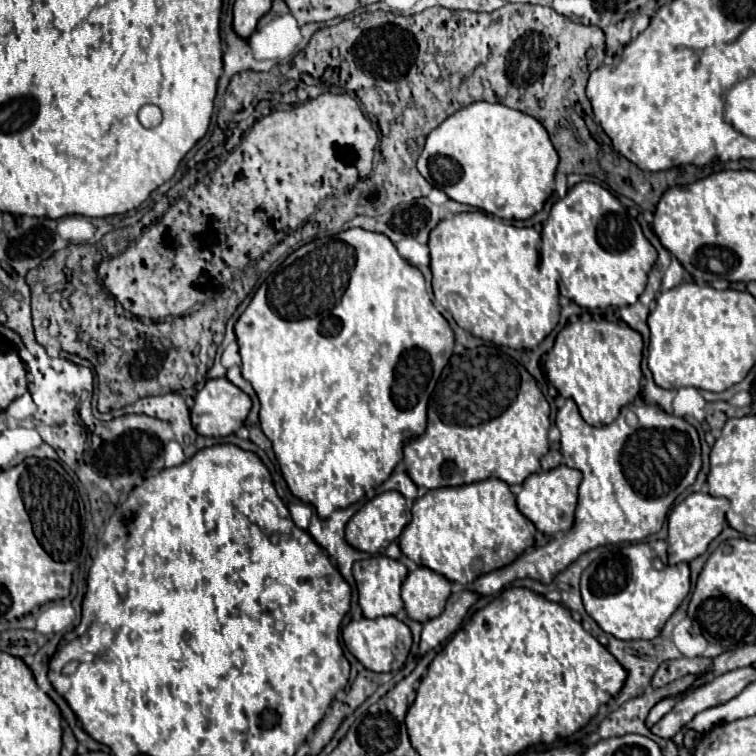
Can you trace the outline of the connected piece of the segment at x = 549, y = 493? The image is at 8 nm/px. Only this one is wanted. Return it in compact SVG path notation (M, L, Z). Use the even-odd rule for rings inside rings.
M565 464L549 470L549 472L535 472L523 482L523 490L517 496L517 508L525 518L529 518L537 530L547 536L557 532L565 532L575 522L575 506L577 506L577 488L581 482L581 472L569 468Z

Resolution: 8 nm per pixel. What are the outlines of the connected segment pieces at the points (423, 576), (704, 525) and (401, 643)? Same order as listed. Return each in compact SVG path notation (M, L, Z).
M425 566L411 570L401 586L405 610L409 618L417 622L437 618L441 614L441 608L445 608L445 600L449 598L449 594L451 582Z
M693 492L683 502L673 506L669 514L669 538L667 538L669 564L691 562L693 558L701 556L711 544L711 540L717 538L719 532L723 530L725 510L727 510L725 498L713 498L711 494L705 494L705 492Z
M381 616L375 620L369 618L361 618L361 620L353 620L343 628L343 640L347 650L369 670L373 672L391 672L391 670L399 670L411 650L411 630L397 620L395 616Z

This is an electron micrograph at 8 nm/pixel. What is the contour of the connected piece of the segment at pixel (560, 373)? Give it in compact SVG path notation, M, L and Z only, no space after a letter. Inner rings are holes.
M589 320L565 326L547 354L545 372L561 396L575 400L583 420L591 426L611 424L621 406L631 404L641 392L643 338L627 324Z

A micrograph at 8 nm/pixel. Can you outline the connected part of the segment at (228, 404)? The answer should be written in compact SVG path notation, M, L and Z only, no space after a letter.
M213 378L213 380L207 380L203 390L197 392L195 406L191 408L191 420L195 430L201 436L223 438L223 436L235 434L243 426L249 410L251 410L251 398L243 390L239 390L227 378Z

